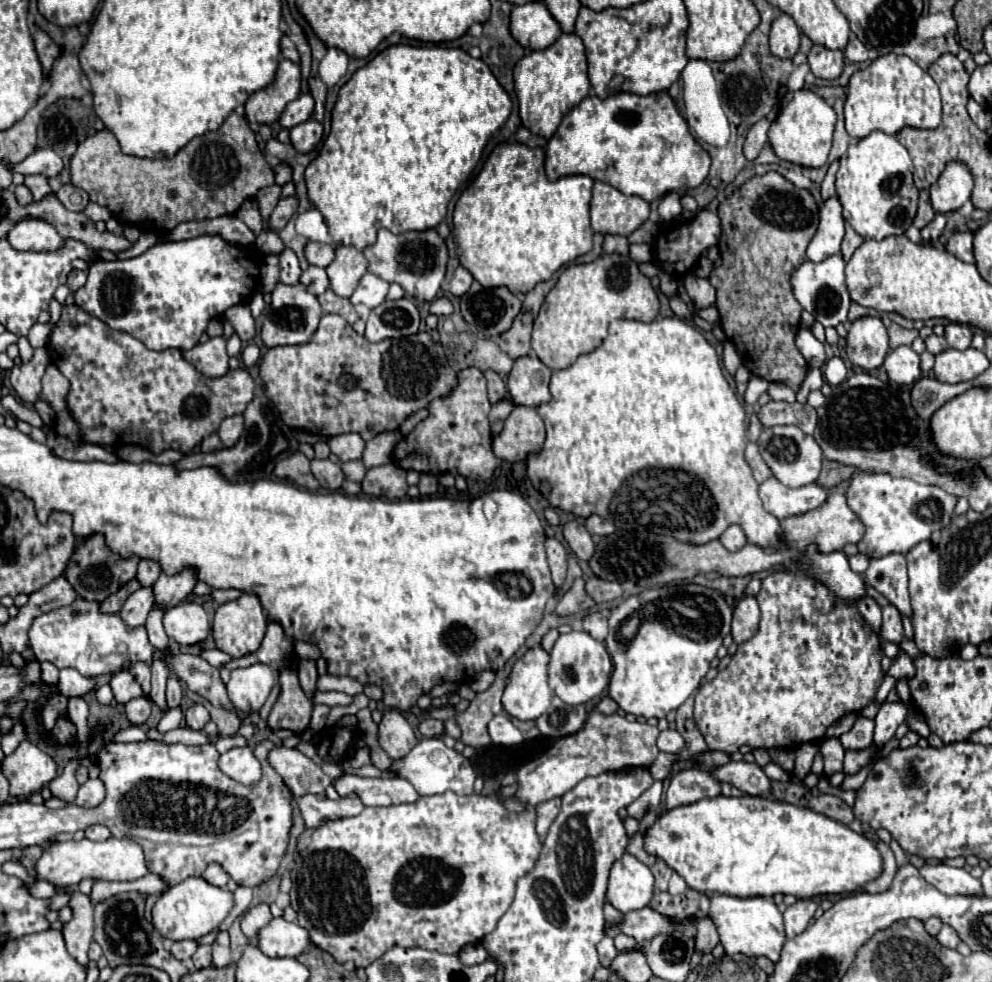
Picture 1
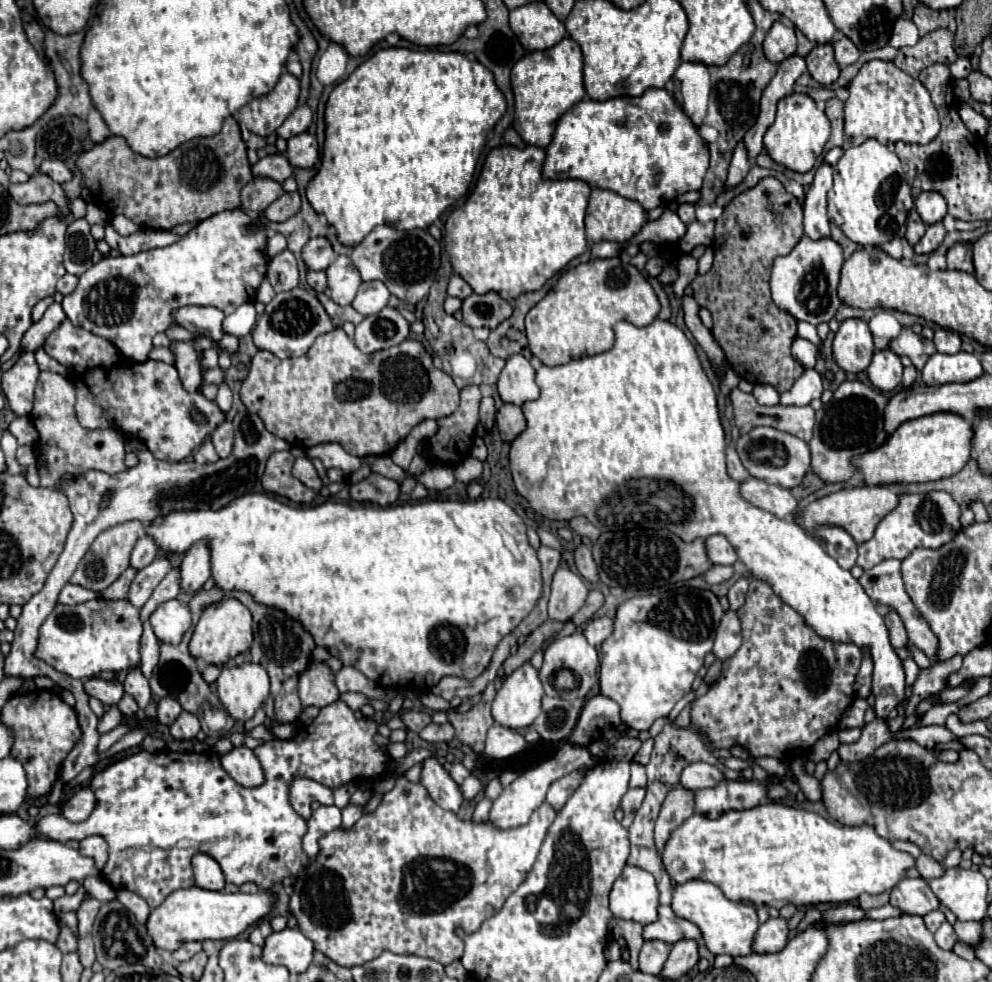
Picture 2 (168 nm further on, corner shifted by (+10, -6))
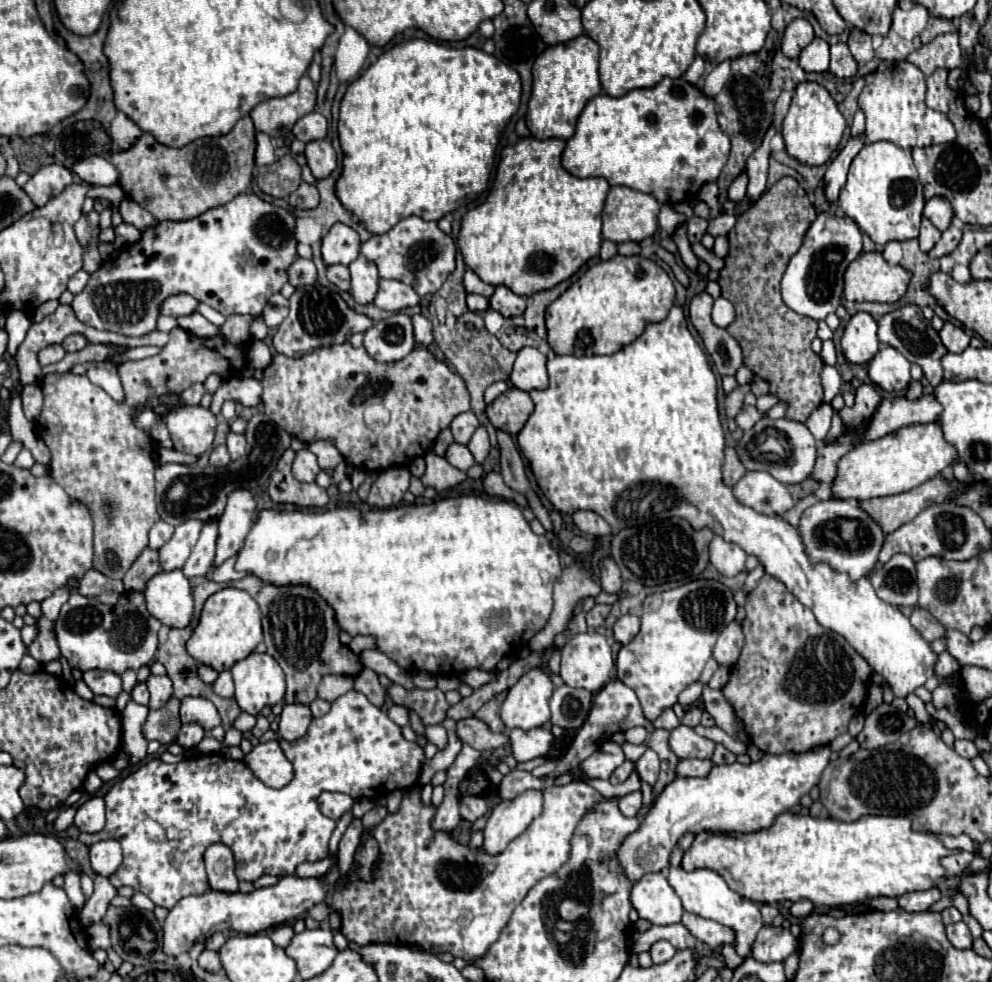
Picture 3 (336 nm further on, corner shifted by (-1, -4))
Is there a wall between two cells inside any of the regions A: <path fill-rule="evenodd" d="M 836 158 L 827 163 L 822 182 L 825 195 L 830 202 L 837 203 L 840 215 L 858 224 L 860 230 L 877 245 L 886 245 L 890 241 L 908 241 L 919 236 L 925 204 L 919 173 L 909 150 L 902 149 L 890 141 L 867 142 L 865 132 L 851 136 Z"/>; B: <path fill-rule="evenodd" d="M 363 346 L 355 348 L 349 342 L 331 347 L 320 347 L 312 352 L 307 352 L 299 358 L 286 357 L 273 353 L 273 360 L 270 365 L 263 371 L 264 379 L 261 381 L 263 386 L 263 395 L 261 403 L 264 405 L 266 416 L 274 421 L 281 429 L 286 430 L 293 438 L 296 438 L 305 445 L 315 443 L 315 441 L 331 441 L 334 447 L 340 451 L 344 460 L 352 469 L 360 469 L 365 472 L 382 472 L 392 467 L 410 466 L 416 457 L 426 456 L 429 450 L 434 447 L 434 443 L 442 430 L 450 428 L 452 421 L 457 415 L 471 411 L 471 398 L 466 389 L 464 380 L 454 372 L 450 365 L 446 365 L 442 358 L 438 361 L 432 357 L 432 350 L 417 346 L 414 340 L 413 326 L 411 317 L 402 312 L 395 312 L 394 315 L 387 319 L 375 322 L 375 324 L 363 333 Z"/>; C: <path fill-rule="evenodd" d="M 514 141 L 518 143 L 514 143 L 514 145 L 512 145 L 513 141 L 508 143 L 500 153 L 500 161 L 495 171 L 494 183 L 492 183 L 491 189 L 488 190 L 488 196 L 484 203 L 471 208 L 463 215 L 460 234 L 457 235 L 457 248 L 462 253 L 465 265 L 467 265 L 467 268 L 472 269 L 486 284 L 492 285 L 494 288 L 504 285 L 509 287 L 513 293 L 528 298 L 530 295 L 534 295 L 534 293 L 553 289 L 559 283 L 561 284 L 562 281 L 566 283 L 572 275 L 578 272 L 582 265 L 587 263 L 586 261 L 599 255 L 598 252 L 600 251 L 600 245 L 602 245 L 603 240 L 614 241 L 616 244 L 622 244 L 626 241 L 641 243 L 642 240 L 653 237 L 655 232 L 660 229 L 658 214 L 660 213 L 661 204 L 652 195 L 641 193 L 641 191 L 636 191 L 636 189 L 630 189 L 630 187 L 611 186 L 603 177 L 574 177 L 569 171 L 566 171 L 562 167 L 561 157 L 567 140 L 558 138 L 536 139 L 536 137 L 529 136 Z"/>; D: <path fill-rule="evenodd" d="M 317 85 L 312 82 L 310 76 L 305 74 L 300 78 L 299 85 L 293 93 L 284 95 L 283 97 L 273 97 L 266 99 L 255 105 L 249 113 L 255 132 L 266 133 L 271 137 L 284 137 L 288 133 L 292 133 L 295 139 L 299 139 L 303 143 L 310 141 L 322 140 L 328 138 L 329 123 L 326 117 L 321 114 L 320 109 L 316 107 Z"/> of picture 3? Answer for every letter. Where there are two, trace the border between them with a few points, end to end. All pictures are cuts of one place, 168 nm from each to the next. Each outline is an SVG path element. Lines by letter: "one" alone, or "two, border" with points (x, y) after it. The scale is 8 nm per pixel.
A: two, border (867, 142), (852, 159), (847, 170), (846, 180), (838, 193), (836, 202)
B: two, border (416, 345), (406, 356), (393, 362), (382, 362), (374, 359), (363, 346)
C: two, border (611, 186), (605, 197), (600, 217), (601, 237), (603, 239)
D: two, border (317, 108), (302, 116), (293, 125), (291, 132)

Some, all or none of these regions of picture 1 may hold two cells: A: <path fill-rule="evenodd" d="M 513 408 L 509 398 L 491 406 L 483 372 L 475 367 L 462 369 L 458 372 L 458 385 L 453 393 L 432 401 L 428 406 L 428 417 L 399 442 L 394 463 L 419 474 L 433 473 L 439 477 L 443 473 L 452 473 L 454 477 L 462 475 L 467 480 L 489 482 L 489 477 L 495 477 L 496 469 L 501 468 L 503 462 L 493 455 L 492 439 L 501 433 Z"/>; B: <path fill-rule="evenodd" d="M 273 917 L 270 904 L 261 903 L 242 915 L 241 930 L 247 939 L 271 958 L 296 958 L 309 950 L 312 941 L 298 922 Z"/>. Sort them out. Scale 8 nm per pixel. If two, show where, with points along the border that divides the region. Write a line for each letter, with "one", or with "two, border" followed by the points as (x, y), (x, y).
A: two, border (492, 406), (487, 415), (492, 436)
B: two, border (274, 918), (259, 930), (257, 943)

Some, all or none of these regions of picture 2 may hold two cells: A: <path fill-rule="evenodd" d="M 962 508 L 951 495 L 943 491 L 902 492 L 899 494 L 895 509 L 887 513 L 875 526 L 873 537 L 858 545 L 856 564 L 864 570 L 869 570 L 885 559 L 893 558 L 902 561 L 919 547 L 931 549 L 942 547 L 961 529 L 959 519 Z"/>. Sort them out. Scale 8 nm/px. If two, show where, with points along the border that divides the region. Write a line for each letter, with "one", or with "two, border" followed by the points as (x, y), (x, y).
A: one

